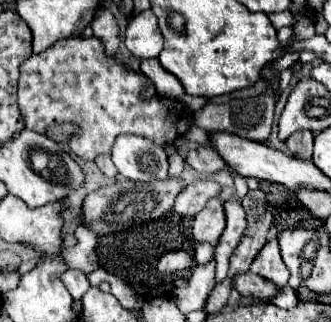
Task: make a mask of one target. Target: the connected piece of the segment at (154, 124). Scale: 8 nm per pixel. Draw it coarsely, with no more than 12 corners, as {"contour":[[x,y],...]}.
{"contour":[[96,37],[20,65],[26,129],[74,123],[82,159],[120,133],[166,145],[190,125]]}

